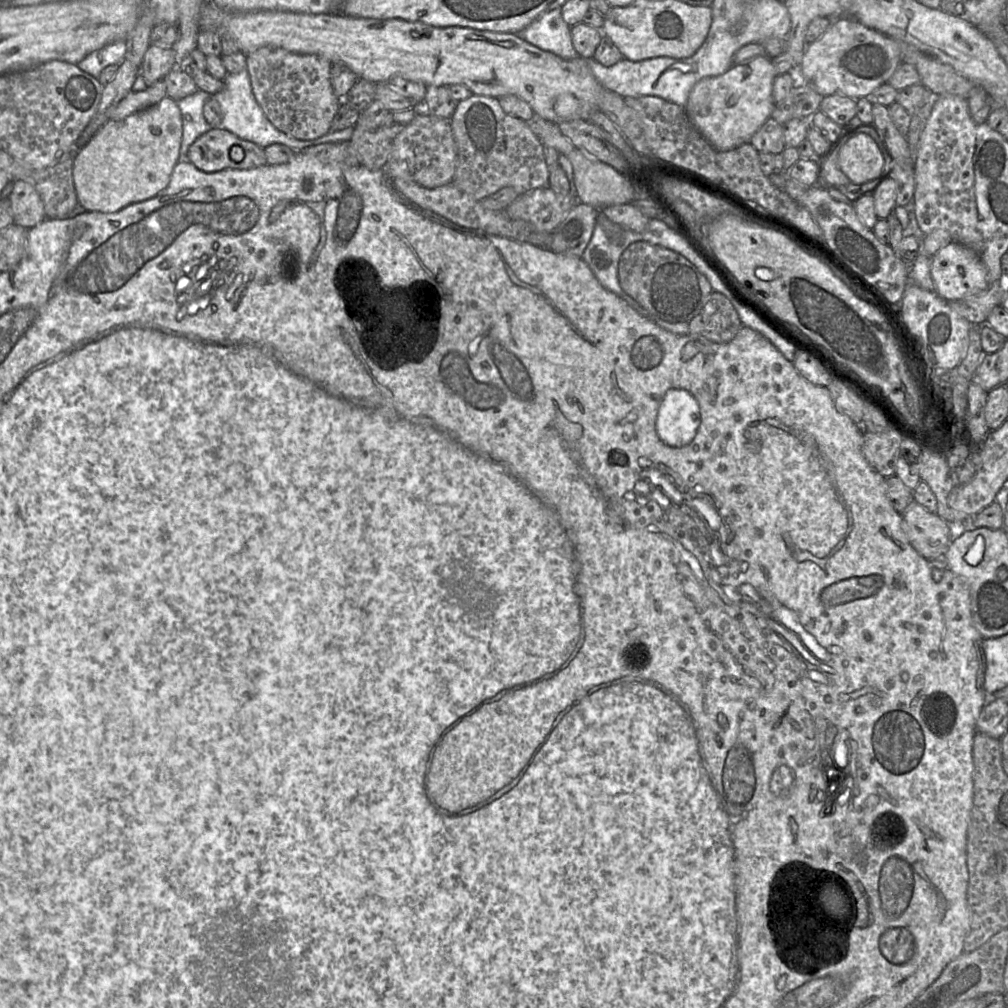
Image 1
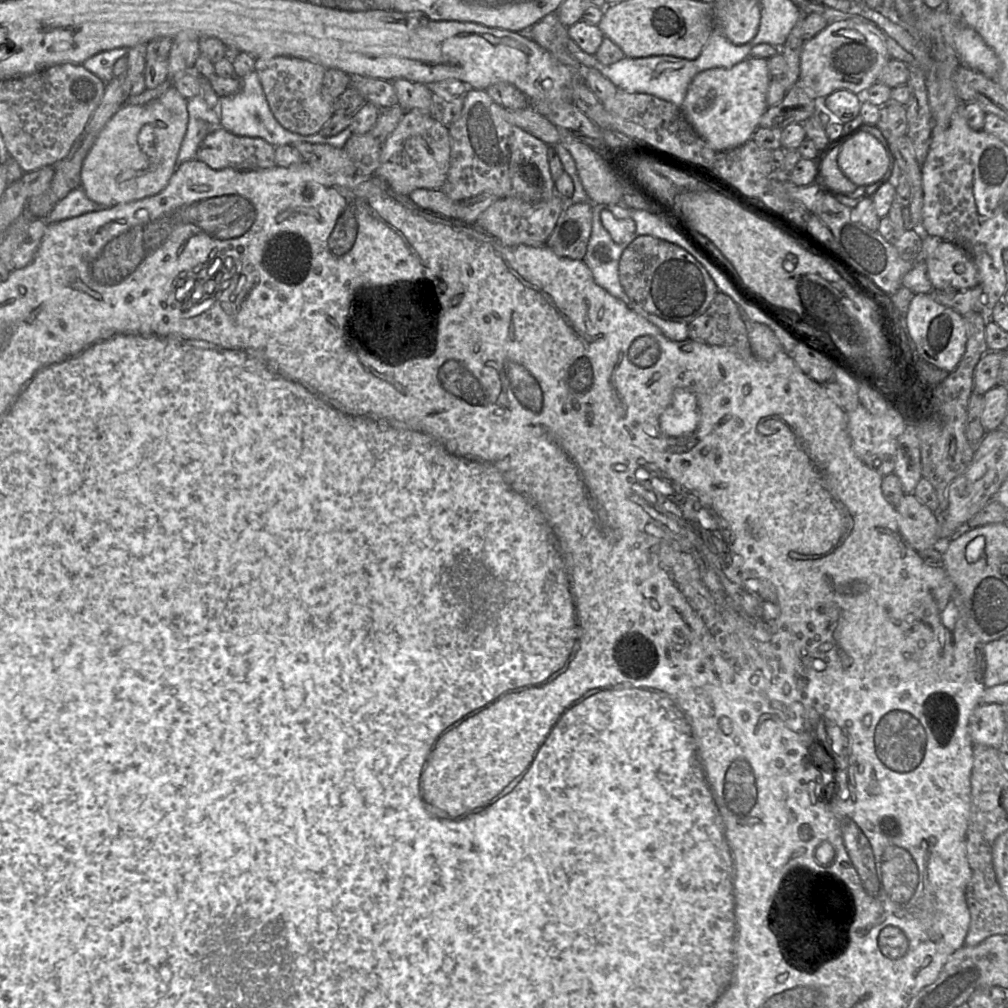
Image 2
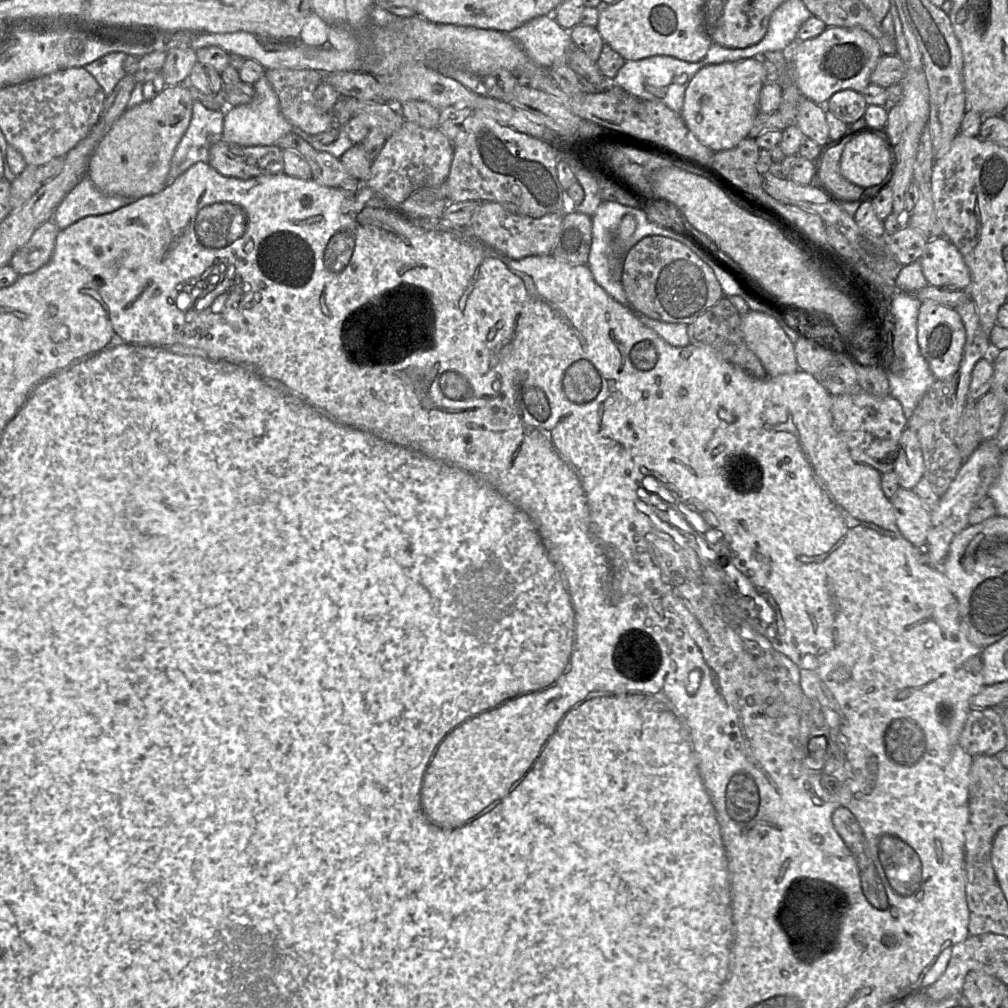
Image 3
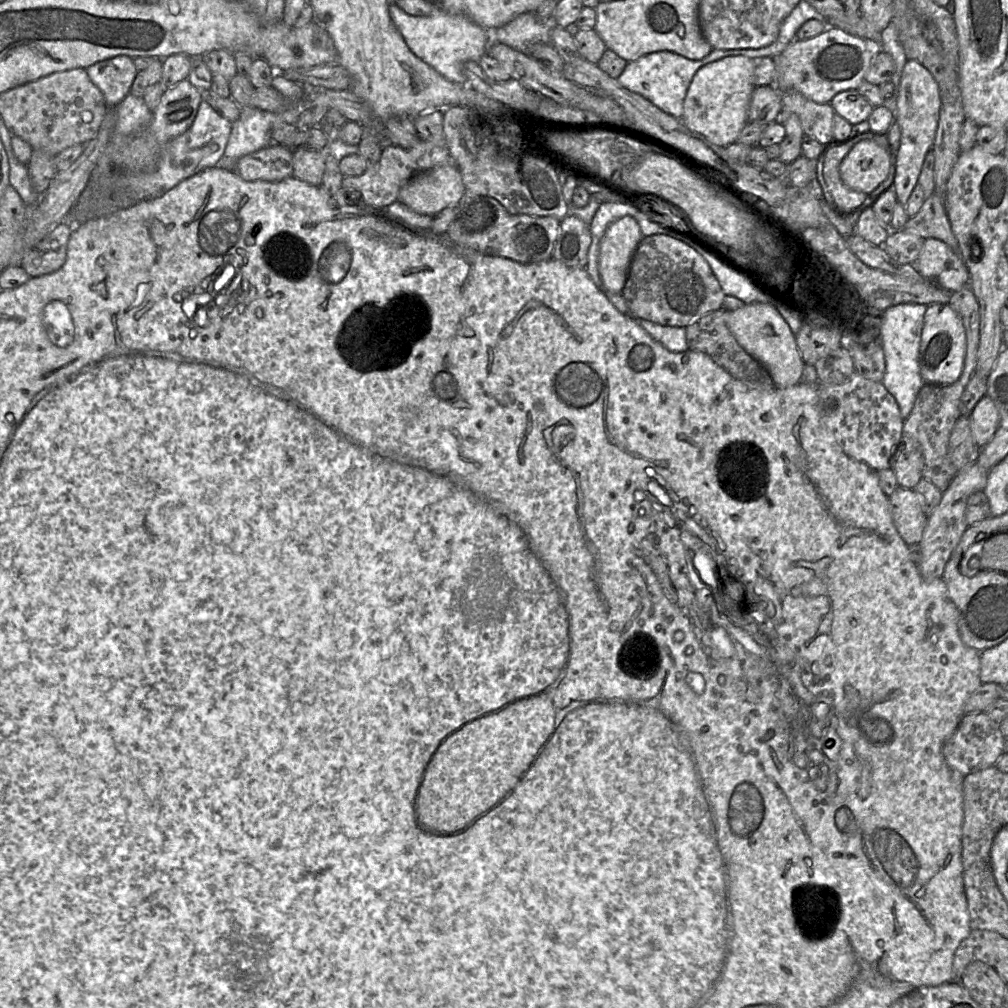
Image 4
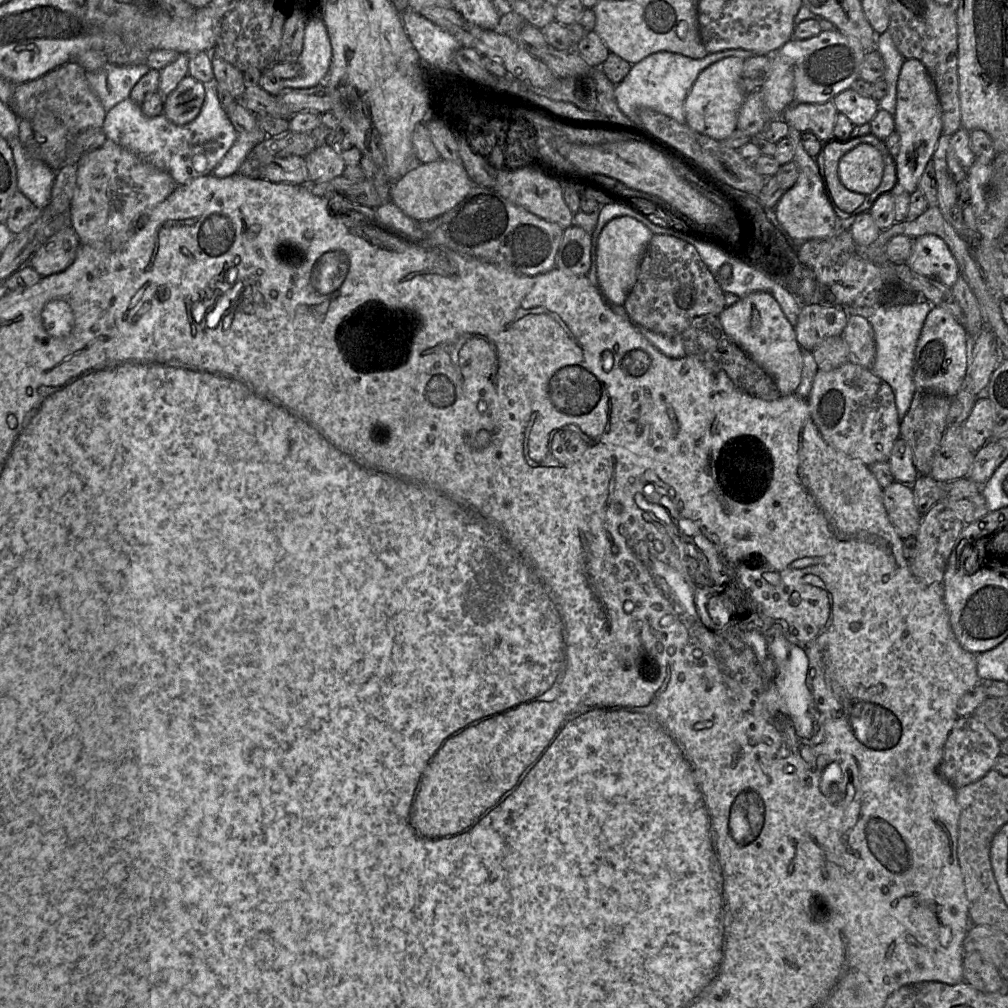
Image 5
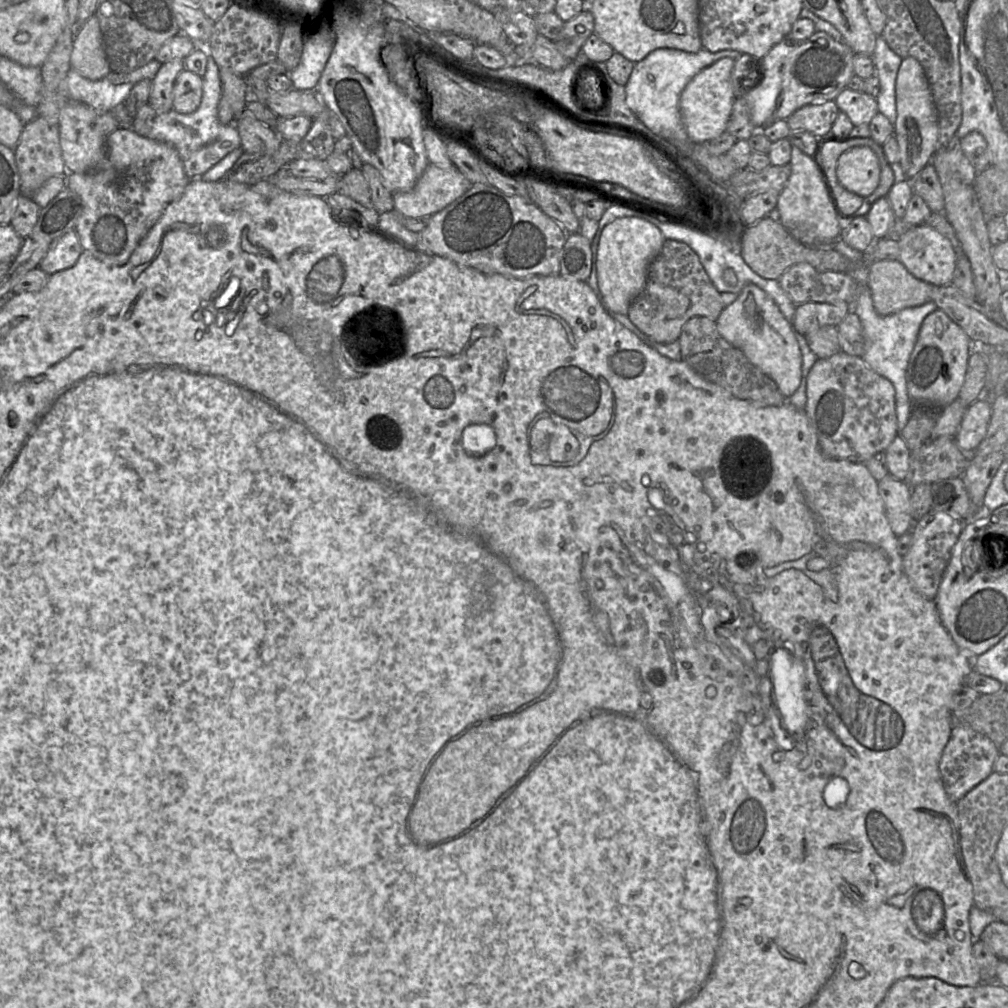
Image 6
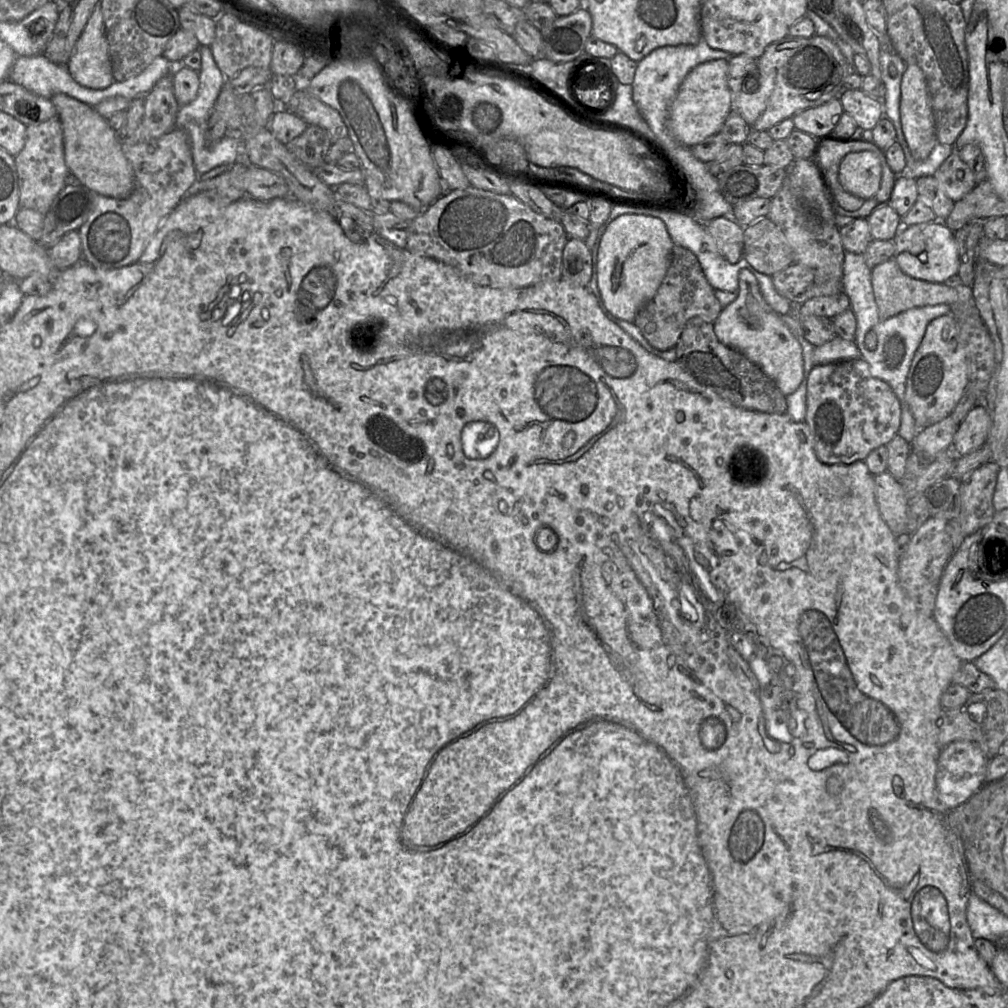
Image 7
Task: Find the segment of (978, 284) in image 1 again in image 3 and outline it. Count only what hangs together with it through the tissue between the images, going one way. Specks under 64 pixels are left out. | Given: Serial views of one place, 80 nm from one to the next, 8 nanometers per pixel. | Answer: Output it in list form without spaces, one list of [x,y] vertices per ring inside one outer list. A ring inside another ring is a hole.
[[[944,236],[928,240],[919,262],[929,285],[969,290],[969,268],[959,250]]]

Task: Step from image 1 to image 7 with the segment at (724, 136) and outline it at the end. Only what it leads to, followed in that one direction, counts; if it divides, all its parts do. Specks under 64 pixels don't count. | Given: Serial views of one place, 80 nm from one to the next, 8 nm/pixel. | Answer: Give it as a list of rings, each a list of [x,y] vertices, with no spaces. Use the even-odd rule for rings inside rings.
[[[717,59],[696,66],[685,77],[674,97],[667,119],[667,129],[680,143],[692,148],[720,132],[733,107],[728,87],[728,60]]]

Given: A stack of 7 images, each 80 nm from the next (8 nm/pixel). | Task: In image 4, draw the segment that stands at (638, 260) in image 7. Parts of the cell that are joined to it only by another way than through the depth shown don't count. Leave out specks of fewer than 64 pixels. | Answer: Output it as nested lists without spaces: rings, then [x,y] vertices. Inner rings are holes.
[[[624,216],[613,222],[605,231],[599,246],[598,271],[602,289],[621,293],[631,261],[643,236],[637,221]]]

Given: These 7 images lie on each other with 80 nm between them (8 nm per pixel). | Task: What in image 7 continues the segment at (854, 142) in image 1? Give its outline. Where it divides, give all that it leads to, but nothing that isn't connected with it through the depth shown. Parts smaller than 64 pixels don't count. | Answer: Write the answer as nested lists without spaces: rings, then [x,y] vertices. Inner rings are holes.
[[[850,152],[840,163],[838,180],[846,192],[867,200],[878,192],[881,175],[880,161],[873,152]]]

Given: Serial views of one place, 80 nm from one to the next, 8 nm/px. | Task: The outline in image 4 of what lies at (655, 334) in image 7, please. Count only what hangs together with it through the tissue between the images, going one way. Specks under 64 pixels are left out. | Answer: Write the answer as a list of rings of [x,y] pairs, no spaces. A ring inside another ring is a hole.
[[[663,234],[643,237],[640,241],[621,292],[629,314],[663,326],[686,328],[692,321],[723,307],[724,293],[704,258],[688,244]]]

